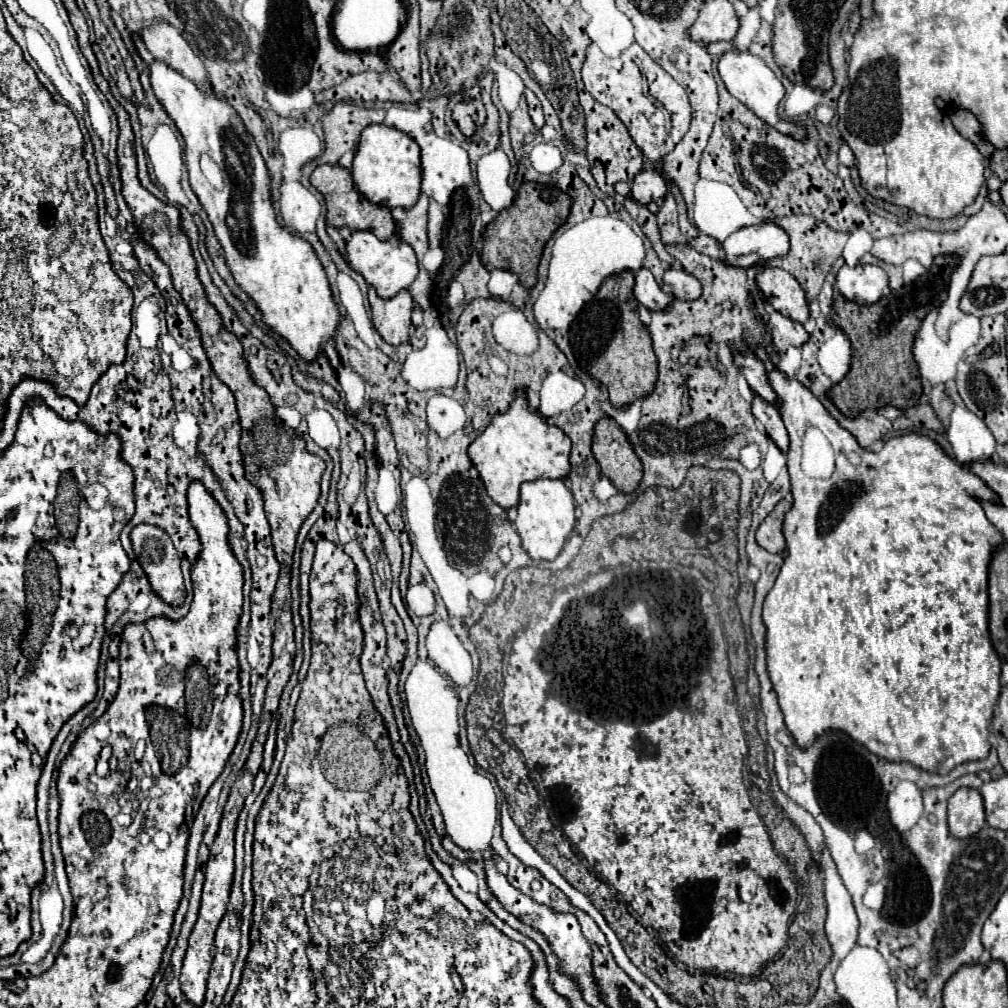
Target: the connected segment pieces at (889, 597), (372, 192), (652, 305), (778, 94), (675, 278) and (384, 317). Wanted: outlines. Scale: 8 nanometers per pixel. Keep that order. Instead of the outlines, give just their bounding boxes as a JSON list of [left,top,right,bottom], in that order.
[[762,366,1004,774],[352,124,422,208],[634,268,672,312],[718,52,808,142],[664,268,702,300],[368,288,414,344]]

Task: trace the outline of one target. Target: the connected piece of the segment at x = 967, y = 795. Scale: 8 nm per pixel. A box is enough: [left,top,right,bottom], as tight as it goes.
[948,788,986,838]

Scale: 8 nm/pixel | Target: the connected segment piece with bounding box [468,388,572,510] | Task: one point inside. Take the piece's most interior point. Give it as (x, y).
(519, 446)

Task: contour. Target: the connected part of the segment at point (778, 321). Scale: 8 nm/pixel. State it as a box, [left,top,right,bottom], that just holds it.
[768,310,810,352]

